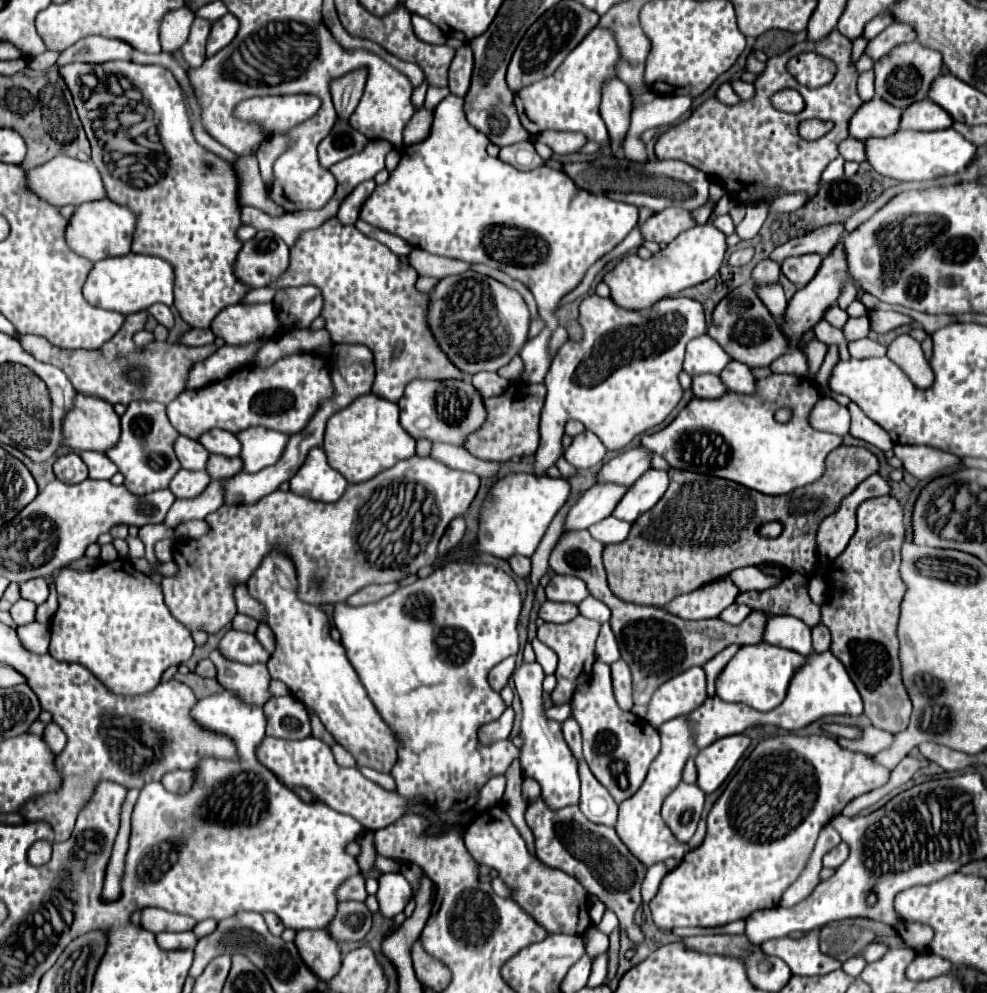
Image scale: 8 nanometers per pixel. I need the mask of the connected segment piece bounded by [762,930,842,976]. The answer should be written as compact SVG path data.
M810 930L798 940L788 936L766 940L762 944L762 952L782 958L790 966L792 974L798 974L798 976L822 976L842 966L834 958L820 952L818 930Z

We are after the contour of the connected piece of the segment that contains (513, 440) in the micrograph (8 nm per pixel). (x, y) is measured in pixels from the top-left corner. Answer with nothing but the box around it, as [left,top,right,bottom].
[464,382,546,462]

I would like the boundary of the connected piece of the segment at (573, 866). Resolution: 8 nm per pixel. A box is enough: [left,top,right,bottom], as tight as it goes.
[526,798,646,944]

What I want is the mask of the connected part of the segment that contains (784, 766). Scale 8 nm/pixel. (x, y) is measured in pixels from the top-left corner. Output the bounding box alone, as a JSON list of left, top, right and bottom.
[648,734,890,930]

